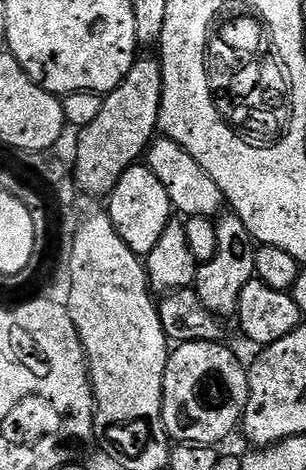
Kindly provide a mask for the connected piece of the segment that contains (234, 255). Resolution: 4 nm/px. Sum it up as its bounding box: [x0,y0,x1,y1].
[194,212,258,319]

